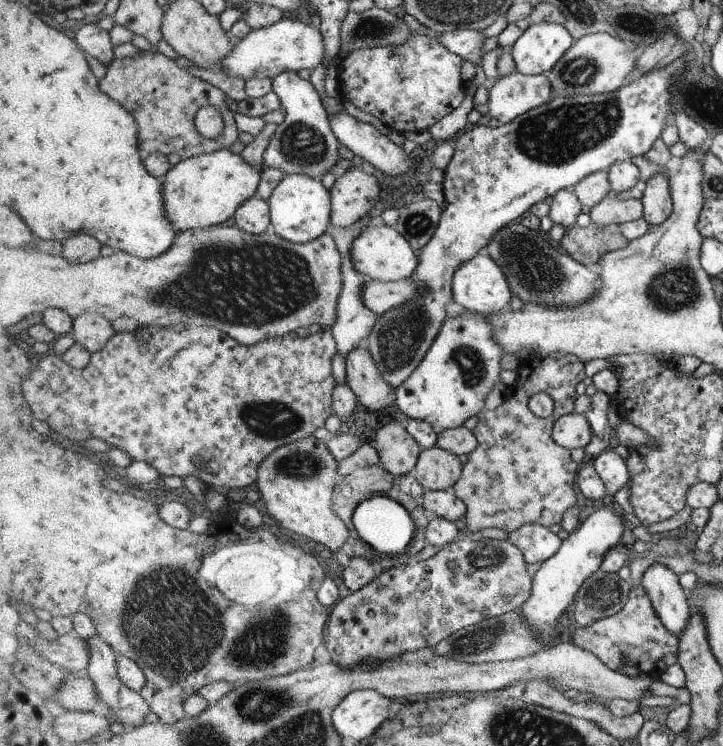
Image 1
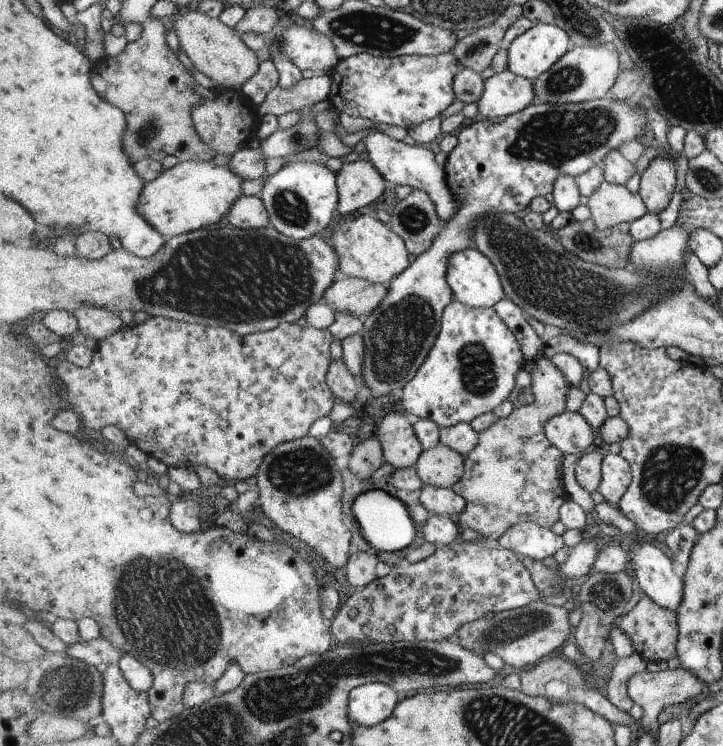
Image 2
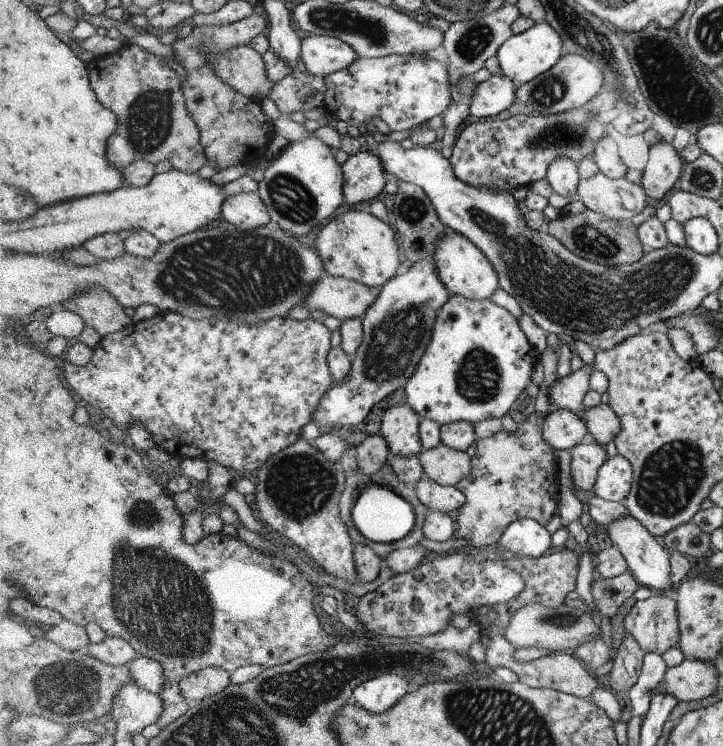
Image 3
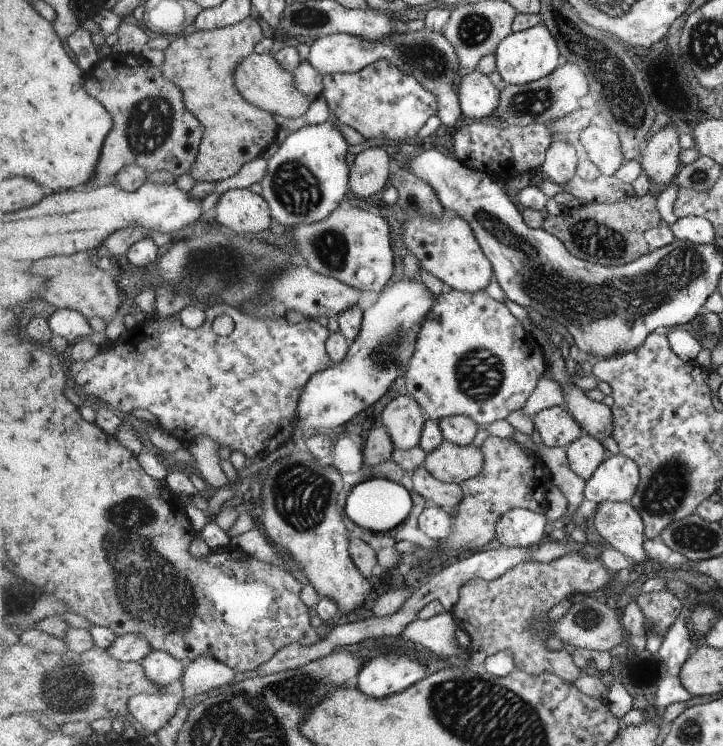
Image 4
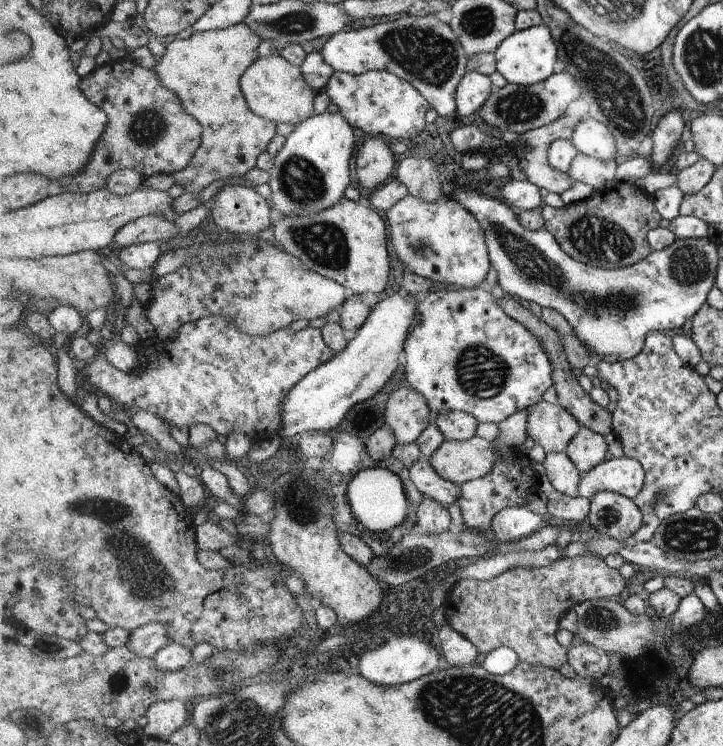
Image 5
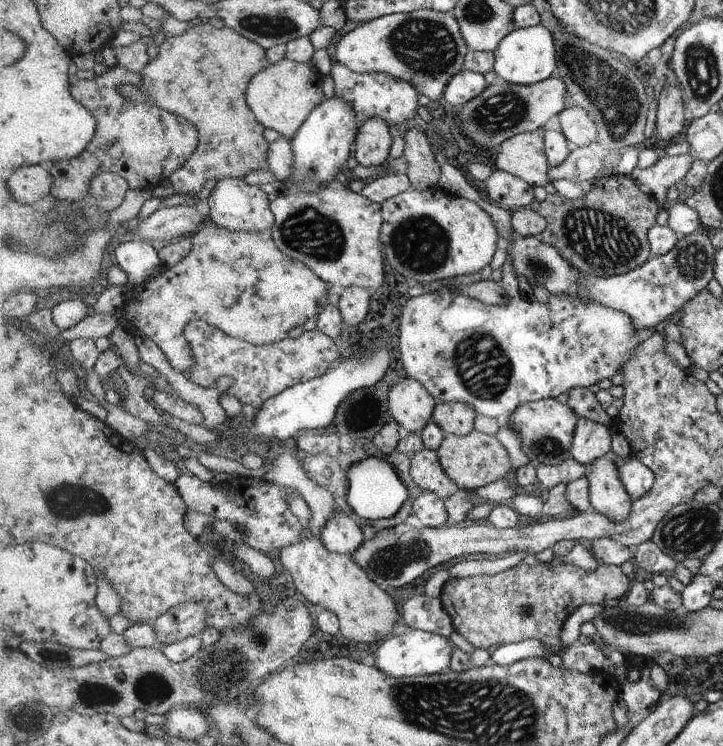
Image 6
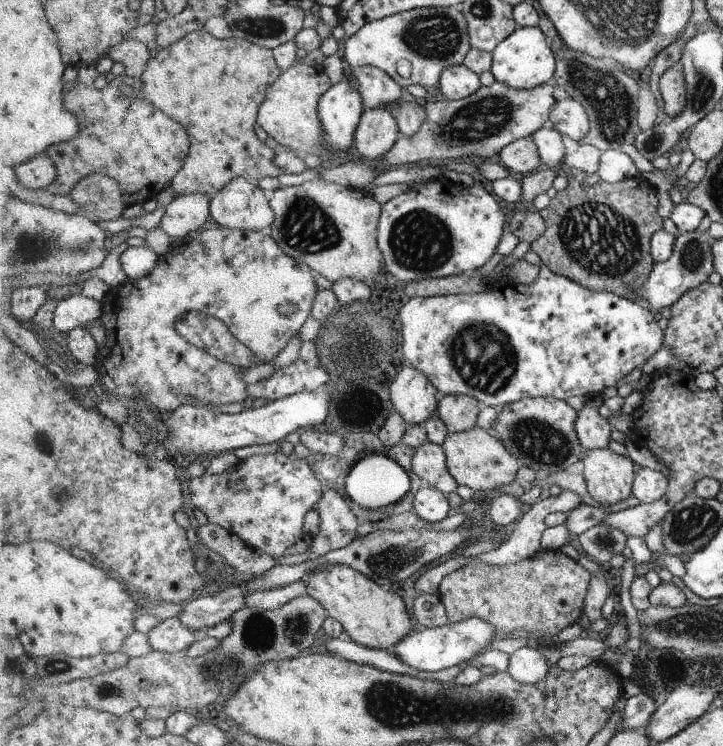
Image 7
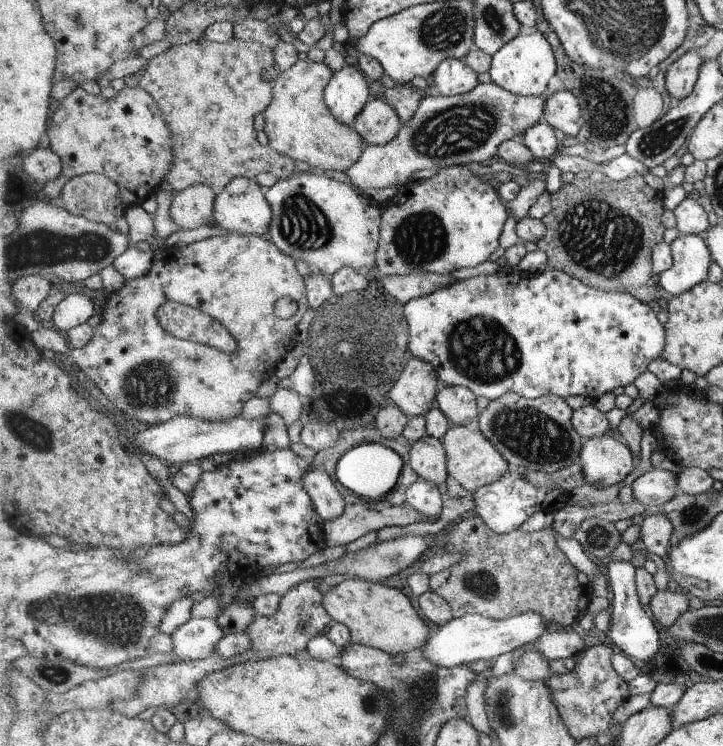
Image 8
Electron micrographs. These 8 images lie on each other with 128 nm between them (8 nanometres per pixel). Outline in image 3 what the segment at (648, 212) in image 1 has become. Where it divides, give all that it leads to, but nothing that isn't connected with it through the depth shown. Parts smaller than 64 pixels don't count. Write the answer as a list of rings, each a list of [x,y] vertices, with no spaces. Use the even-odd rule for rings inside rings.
[[[661,140],[649,148],[649,159],[642,171],[641,185],[657,206],[678,187],[684,160],[672,143]]]

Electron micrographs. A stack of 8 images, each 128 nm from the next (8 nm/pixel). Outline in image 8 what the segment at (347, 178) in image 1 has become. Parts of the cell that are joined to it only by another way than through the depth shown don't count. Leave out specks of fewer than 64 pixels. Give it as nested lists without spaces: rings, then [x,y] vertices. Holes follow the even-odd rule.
[[[378,94],[375,99],[365,106],[353,123],[353,128],[368,146],[384,146],[398,136],[402,124],[398,118],[396,108],[386,104],[383,95]]]

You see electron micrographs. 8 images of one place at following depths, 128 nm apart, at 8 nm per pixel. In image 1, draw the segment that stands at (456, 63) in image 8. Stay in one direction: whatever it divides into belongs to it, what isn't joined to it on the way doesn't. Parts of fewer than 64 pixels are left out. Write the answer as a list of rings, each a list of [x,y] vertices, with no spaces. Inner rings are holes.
[[[514,71],[499,79],[493,80],[493,86],[488,91],[488,115],[493,124],[506,124],[512,122],[516,117],[521,114],[536,108],[537,106],[544,105],[548,102],[553,94],[552,83],[549,82],[546,74],[542,75],[525,75],[521,72]]]

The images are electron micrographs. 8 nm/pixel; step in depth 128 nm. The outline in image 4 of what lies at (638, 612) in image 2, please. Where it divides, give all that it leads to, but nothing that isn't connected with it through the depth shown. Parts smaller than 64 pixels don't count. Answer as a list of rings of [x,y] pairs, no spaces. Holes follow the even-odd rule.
[[[666,588],[651,593],[642,592],[636,602],[645,616],[645,630],[648,624],[654,624],[654,628],[663,637],[687,607],[687,602],[682,602],[678,594],[669,592]]]

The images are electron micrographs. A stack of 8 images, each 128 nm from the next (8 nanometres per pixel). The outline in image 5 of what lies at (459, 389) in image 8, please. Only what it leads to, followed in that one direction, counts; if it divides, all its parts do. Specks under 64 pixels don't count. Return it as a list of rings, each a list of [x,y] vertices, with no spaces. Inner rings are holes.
[[[446,410],[435,416],[434,423],[445,435],[445,440],[468,440],[476,435],[479,422],[467,412]]]

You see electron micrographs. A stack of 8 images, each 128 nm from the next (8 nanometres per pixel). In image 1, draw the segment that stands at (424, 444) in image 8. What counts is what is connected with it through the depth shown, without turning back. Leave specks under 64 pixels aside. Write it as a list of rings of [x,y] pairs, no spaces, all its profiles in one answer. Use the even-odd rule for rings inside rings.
[[[451,490],[425,491],[420,502],[422,502],[426,514],[454,522],[458,518],[462,518],[467,511],[465,502],[462,502]]]

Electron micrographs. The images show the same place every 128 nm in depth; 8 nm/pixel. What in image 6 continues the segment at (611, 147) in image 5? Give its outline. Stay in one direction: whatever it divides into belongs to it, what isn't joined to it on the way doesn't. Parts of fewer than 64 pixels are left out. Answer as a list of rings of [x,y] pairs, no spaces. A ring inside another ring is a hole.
[[[578,105],[561,110],[558,114],[563,135],[578,147],[597,140],[597,128],[592,117]]]

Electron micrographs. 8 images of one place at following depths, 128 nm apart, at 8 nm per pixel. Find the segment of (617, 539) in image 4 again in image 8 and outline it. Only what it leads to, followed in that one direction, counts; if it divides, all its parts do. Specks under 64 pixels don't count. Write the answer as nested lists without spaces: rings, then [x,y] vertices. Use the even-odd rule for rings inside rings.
[[[610,434],[586,440],[579,463],[586,482],[598,490],[623,482],[636,468],[628,446]]]

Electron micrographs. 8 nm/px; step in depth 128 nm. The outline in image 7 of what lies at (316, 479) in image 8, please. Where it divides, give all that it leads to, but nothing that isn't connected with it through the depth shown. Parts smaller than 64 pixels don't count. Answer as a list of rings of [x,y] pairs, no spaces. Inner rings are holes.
[[[326,488],[317,497],[316,509],[321,523],[311,543],[309,559],[317,559],[349,545],[356,538],[357,520],[348,504],[335,489]]]

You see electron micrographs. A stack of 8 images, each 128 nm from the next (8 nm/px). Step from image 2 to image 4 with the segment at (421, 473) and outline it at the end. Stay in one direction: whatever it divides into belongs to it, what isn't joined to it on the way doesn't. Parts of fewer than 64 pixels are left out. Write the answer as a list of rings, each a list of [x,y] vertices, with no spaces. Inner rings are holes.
[[[444,440],[436,450],[426,455],[423,465],[435,479],[460,484],[480,474],[484,464],[484,451],[475,445],[458,446]]]

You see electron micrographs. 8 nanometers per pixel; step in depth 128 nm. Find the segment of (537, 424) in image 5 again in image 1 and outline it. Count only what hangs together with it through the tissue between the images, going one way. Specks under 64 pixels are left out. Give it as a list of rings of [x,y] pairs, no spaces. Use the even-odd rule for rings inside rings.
[[[568,413],[553,426],[553,438],[561,447],[568,450],[584,449],[593,438],[592,426],[585,415]]]

